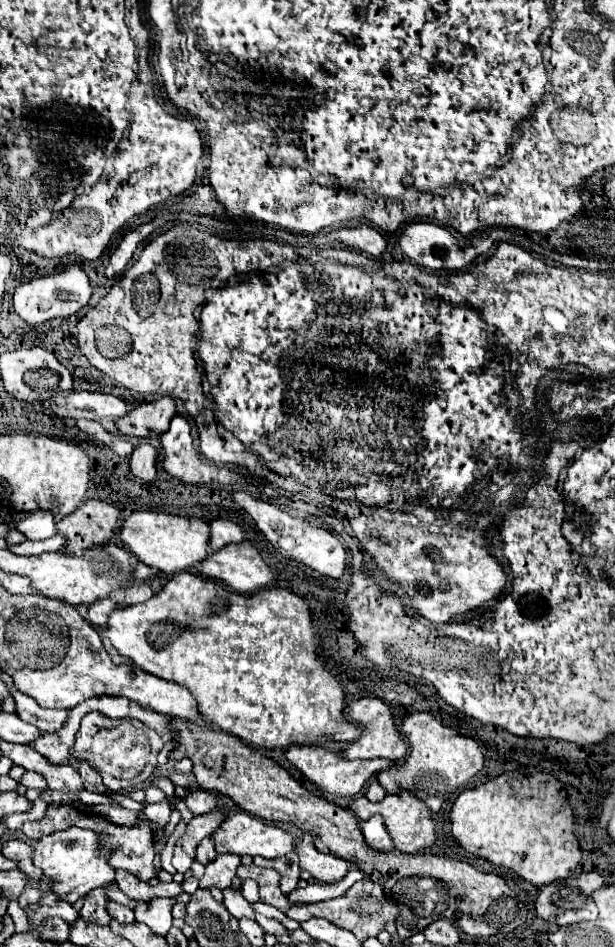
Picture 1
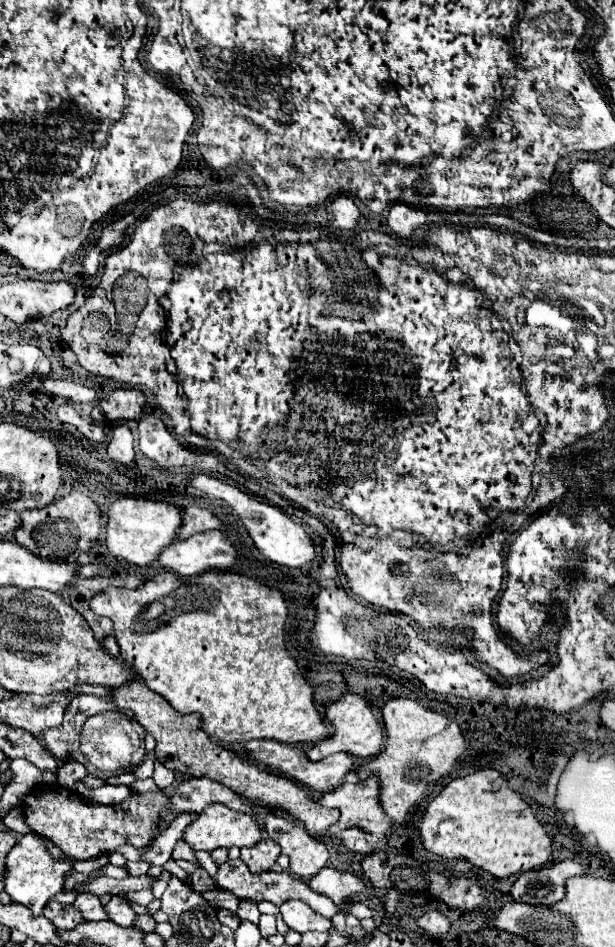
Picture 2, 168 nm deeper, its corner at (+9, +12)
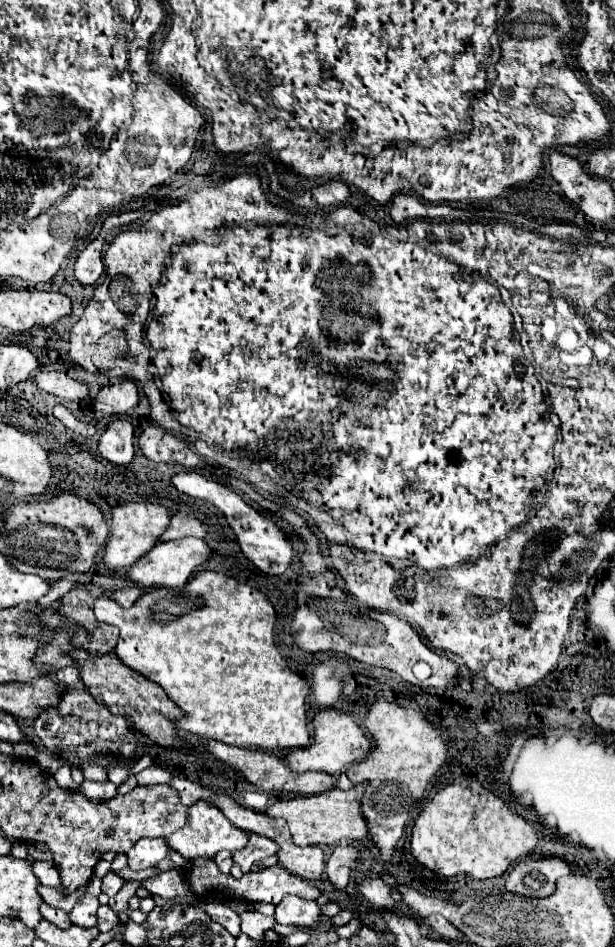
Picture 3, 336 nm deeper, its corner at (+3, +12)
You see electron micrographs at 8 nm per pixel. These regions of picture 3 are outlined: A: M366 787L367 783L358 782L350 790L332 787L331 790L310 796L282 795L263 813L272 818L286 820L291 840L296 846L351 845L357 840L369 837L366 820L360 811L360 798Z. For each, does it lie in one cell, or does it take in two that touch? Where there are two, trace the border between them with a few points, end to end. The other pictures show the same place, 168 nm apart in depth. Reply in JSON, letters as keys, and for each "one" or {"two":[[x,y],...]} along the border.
{"A":"one"}

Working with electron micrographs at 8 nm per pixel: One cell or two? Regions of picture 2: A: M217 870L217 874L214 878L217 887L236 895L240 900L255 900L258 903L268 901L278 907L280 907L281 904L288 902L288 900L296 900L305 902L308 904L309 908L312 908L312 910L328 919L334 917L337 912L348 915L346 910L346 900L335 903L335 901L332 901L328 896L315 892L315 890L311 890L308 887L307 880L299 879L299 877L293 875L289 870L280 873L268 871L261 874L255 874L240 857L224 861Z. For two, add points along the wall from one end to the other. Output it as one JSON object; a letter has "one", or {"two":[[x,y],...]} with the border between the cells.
{"A":"one"}

